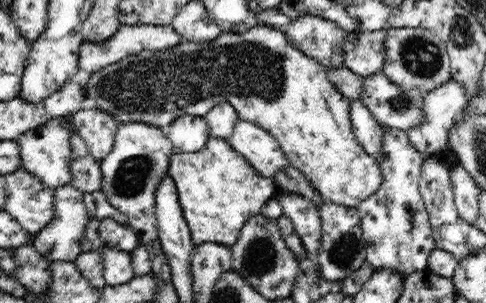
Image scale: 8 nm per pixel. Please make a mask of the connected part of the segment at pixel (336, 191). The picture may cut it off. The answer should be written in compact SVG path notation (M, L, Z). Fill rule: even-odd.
M257 25L243 34L233 34L221 31L213 40L207 42L191 42L179 41L179 44L172 46L171 49L165 50L142 50L137 54L132 54L129 57L122 58L119 62L114 62L107 67L103 67L99 71L92 72L90 79L84 85L85 97L87 99L95 98L99 104L99 109L107 112L118 125L128 124L128 122L144 122L144 124L157 126L161 130L165 130L172 122L177 121L184 115L205 116L217 104L227 102L237 111L237 117L240 120L247 122L255 122L255 125L262 127L263 130L269 132L273 139L277 140L279 147L286 154L286 158L290 164L297 168L311 182L313 187L322 196L326 202L333 202L344 207L356 207L360 202L363 202L368 196L375 194L377 189L383 183L383 176L375 157L369 155L359 145L355 134L353 133L353 124L350 118L350 102L343 94L341 94L335 85L329 80L326 68L317 61L317 59L307 56L299 49L295 48L287 40L286 34L281 29L276 29L269 25Z

